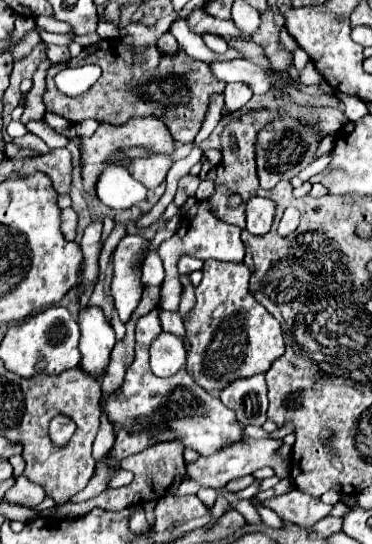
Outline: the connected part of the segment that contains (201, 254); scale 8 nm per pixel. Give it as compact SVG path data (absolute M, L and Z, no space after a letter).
M207 199L201 201L197 202L197 205L193 205L183 215L177 233L157 247L157 253L159 253L163 267L165 267L165 279L160 292L161 306L167 311L173 311L179 307L181 283L179 283L177 261L181 257L181 253L187 253L187 255L197 257L197 259L217 259L217 261L227 261L227 263L243 263L245 247L241 241L241 227L219 221L217 217L213 217L209 213L209 201Z

